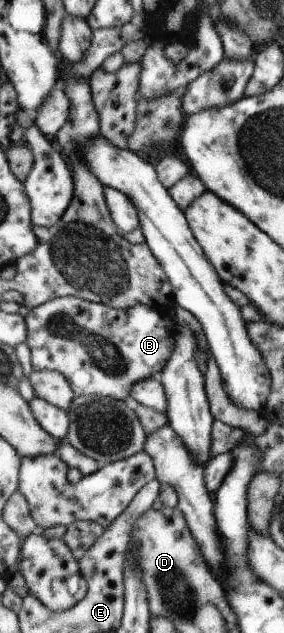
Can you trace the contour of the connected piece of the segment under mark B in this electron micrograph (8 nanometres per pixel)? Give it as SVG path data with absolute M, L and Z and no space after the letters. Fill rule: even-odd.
M60 297L31 309L29 315L25 318L25 323L27 328L26 342L29 349L31 349L31 365L33 365L33 371L51 370L59 372L67 380L67 383L71 386L73 393L79 397L84 395L101 396L105 399L116 399L117 401L128 402L134 405L133 398L130 396L132 387L140 381L154 376L158 377L158 375L165 369L169 358L172 356L172 342L170 339L173 336L175 321L170 315L161 313L160 311L157 311L152 307L147 307L146 305L137 304L127 309L115 309L106 306L104 303L93 303L74 297Z

